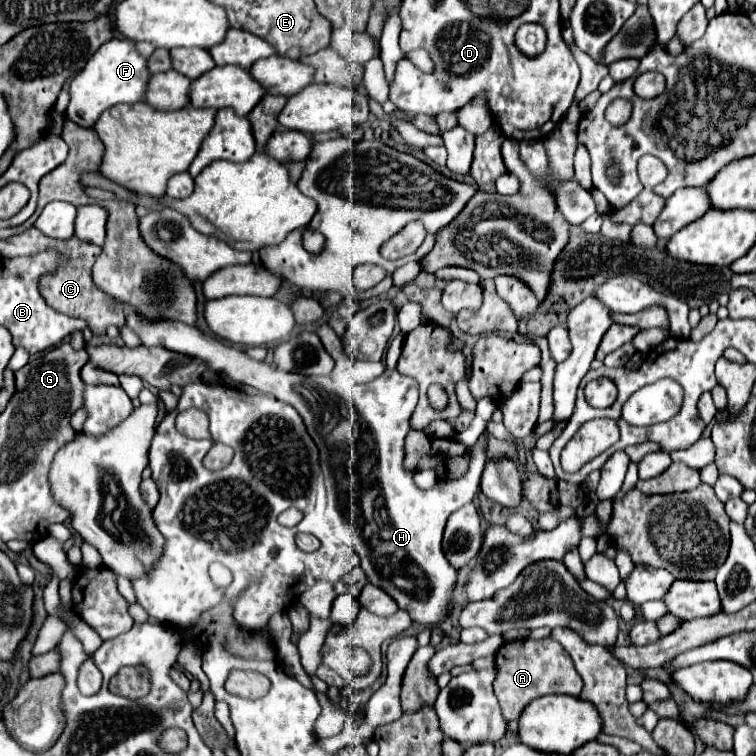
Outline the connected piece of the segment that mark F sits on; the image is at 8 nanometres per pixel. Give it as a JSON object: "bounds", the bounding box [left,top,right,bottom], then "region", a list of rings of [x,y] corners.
{"bounds":[67,39,151,127],"region":[[[111,39],[89,59],[85,69],[69,83],[69,107],[67,119],[81,127],[93,127],[105,109],[119,103],[133,105],[145,97],[151,73],[147,69],[147,59],[137,51],[135,43],[129,39]]]}

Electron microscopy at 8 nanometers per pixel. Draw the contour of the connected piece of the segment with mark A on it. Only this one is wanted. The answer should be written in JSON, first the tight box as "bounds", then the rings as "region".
{"bounds":[493,639,583,721],"region":[[[519,639],[503,643],[495,657],[497,663],[497,679],[493,681],[495,697],[503,709],[505,721],[517,721],[529,705],[529,701],[549,695],[549,693],[565,693],[565,695],[579,695],[583,688],[583,681],[573,667],[569,653],[553,639]]]}

